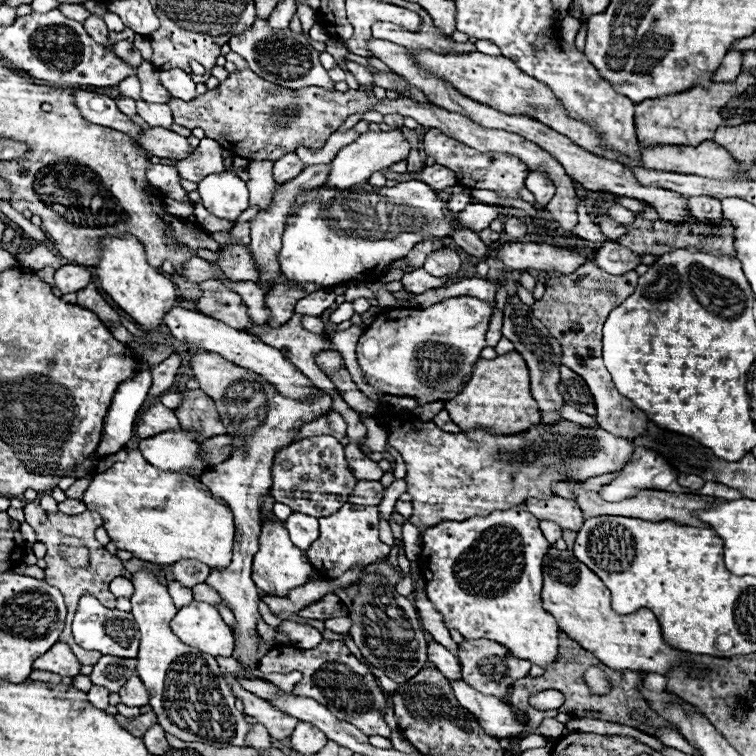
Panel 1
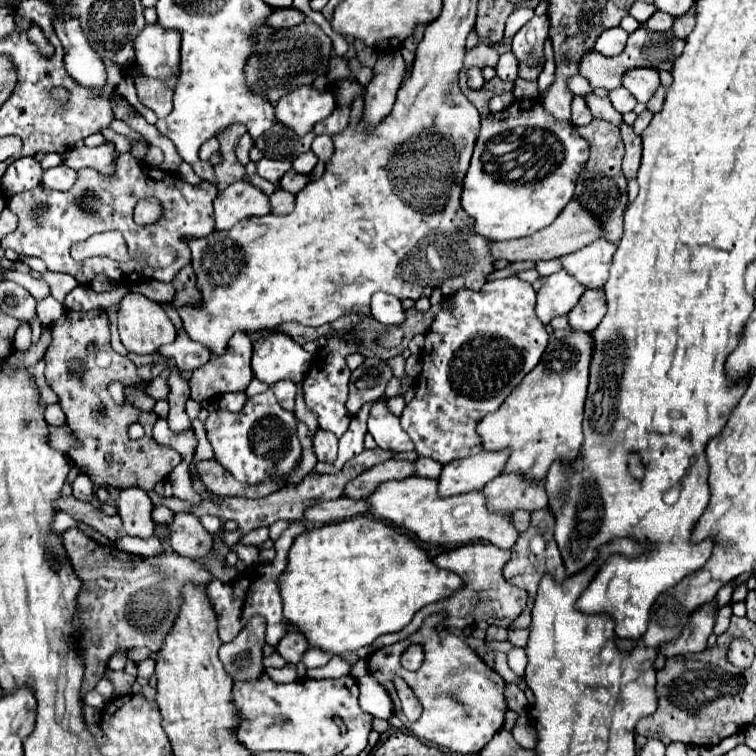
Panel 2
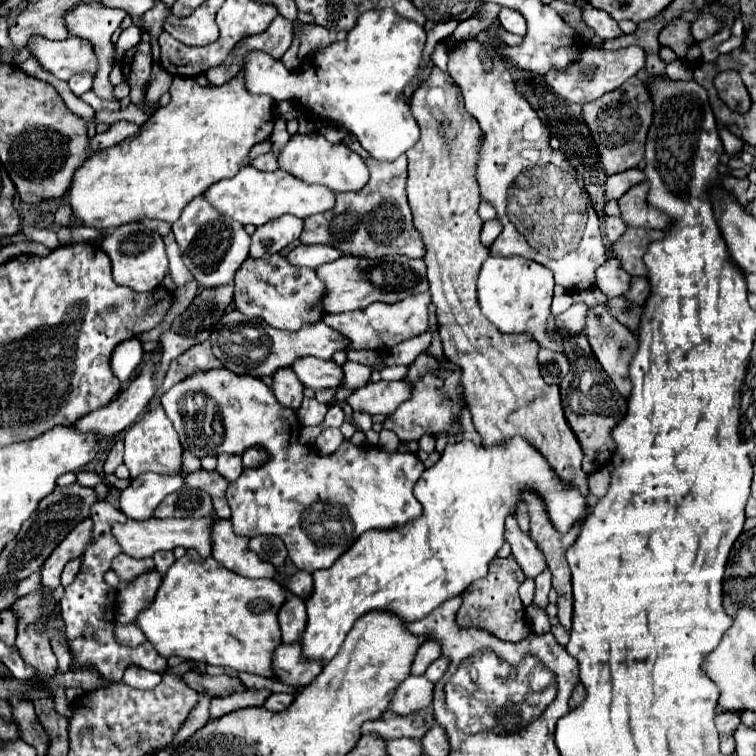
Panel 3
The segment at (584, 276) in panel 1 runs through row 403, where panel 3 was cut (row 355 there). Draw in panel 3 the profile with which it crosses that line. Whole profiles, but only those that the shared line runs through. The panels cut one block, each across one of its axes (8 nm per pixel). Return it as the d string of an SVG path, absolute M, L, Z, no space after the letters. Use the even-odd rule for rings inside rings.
M600 304L600 306L590 308L588 314L586 314L586 336L588 336L588 342L592 346L592 352L594 352L596 360L602 364L602 368L606 370L606 374L612 378L616 390L624 398L628 398L628 394L630 394L628 362L630 362L630 356L634 354L634 348L636 348L636 336L634 336L634 332L630 332L624 324L620 324L610 314L610 310L604 304Z

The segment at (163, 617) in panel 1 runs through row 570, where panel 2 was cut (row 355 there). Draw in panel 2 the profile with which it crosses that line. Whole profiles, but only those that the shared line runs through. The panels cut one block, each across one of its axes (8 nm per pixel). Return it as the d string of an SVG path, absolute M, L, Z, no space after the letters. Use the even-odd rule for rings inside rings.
M128 294L122 304L120 304L120 312L118 312L118 330L120 330L120 338L122 344L126 346L128 352L146 356L146 354L154 354L158 352L158 348L162 344L170 344L176 340L176 328L170 322L170 318L166 316L166 312L160 308L158 302L148 300L142 294Z

